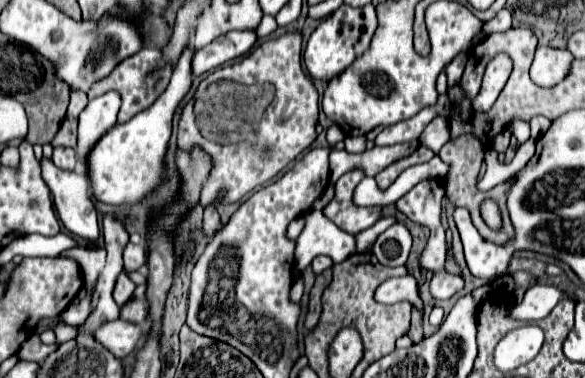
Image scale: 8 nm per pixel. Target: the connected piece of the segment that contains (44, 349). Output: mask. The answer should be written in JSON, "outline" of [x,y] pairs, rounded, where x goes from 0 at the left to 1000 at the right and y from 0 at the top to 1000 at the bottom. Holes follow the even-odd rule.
{"outline":[[[53,884],[32,921],[29,931],[29,952],[56,952],[56,958],[70,958],[84,931],[91,931],[91,921],[97,921],[97,910],[91,915],[77,915],[74,905],[67,905],[67,894],[60,894],[60,884]],[[60,910],[67,910],[67,921],[60,921]]]}

